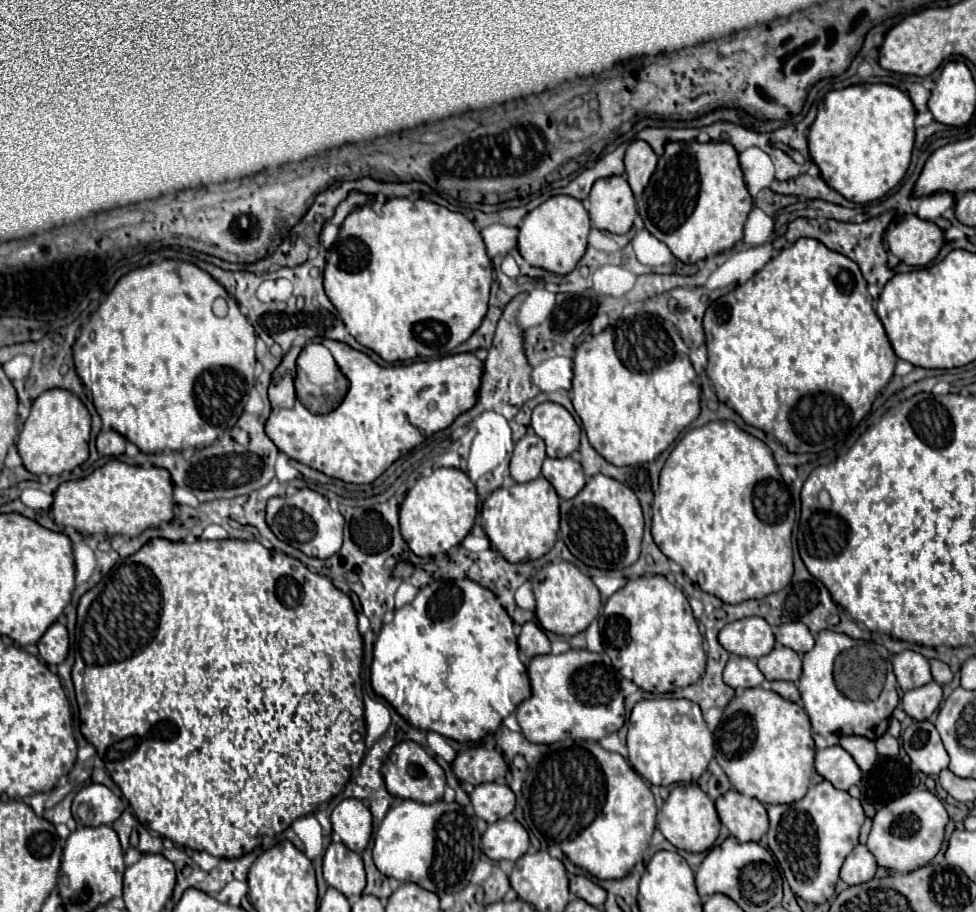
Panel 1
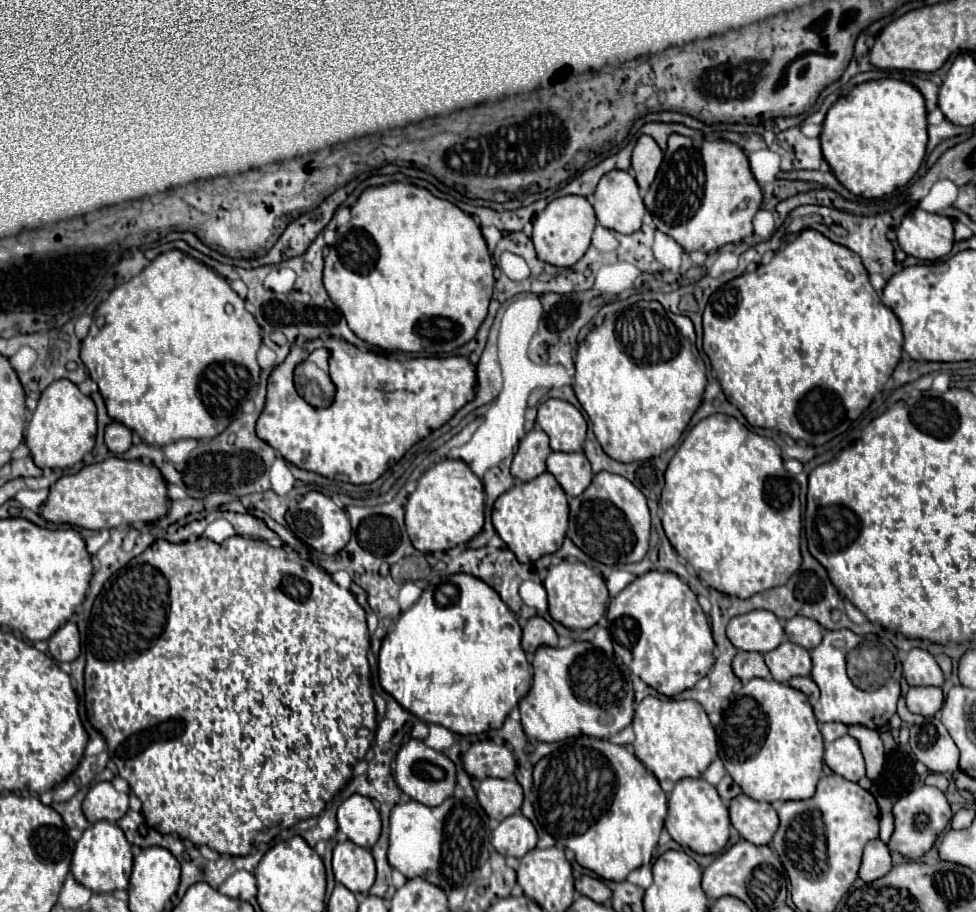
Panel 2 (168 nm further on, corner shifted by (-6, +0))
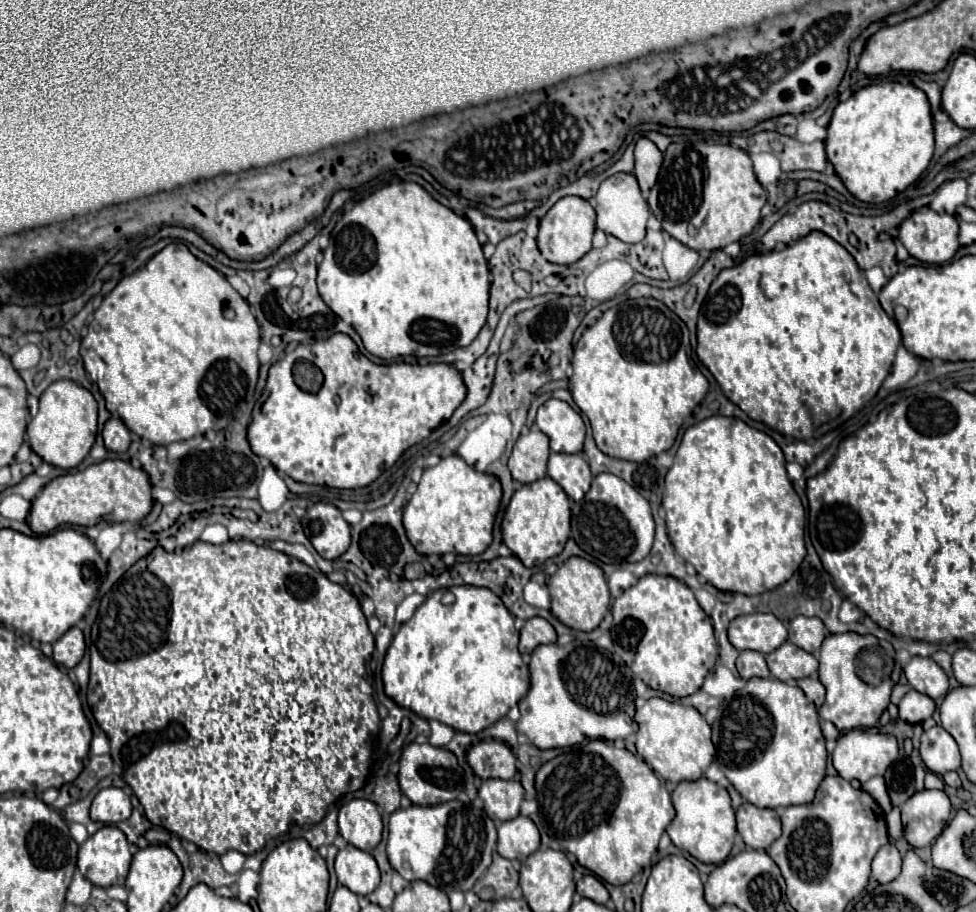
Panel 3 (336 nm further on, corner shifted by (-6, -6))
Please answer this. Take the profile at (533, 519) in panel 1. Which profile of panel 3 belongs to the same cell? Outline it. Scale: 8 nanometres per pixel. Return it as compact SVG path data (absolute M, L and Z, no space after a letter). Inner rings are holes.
M543 477L539 481L527 483L517 489L503 517L503 543L525 563L525 567L535 567L555 557L563 551L571 533L571 501L567 493L551 479Z

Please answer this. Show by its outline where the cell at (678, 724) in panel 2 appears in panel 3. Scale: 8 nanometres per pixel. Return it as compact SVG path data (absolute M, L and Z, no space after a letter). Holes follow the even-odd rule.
M651 697L641 709L635 713L637 721L637 753L645 759L645 763L665 781L685 781L699 779L705 775L715 747L711 741L711 727L699 715L697 709L685 707L681 703L665 701L661 697Z

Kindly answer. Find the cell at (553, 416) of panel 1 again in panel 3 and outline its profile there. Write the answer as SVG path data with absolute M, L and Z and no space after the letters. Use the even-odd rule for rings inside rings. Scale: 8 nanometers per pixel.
M549 399L537 411L537 427L551 439L555 453L581 453L585 439L585 423L577 411L565 401Z

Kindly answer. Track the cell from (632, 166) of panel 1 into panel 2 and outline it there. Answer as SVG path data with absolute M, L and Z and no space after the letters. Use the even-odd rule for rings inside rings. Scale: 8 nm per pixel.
M641 135L633 149L633 173L641 189L649 189L662 161L663 151L659 145L649 135Z

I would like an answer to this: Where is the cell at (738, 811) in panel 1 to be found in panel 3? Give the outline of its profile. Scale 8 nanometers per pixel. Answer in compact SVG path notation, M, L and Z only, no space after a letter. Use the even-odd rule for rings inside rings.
M745 801L737 809L737 831L747 847L765 851L781 837L781 819L775 809L759 809Z

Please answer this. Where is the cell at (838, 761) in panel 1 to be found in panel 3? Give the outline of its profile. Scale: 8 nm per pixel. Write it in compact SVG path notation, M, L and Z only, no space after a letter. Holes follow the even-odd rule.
M851 729L847 731L843 737L839 737L835 751L833 751L833 767L837 769L837 773L851 781L851 779L859 779L861 783L875 777L875 775L883 775L887 771L887 767L891 763L895 763L899 759L899 741L895 735L889 733L869 733L867 729Z

